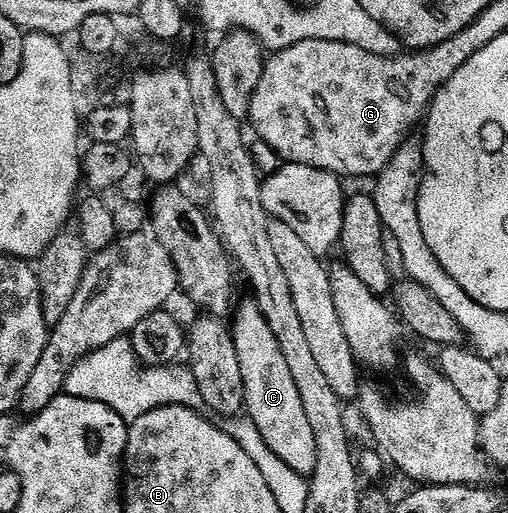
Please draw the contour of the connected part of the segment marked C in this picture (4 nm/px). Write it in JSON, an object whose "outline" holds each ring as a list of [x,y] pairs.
{"outline":[[[250,301],[236,308],[235,316],[237,321],[233,321],[231,330],[235,349],[239,353],[239,367],[243,369],[245,378],[245,404],[247,406],[248,418],[259,429],[259,433],[277,457],[282,458],[295,473],[309,477],[317,468],[317,446],[315,445],[315,432],[311,429],[311,420],[307,417],[307,409],[303,407],[303,397],[299,395],[299,385],[295,383],[295,377],[291,373],[291,365],[281,348],[281,342],[277,334],[273,332],[273,327],[269,323],[269,318],[261,310],[260,303]]]}

